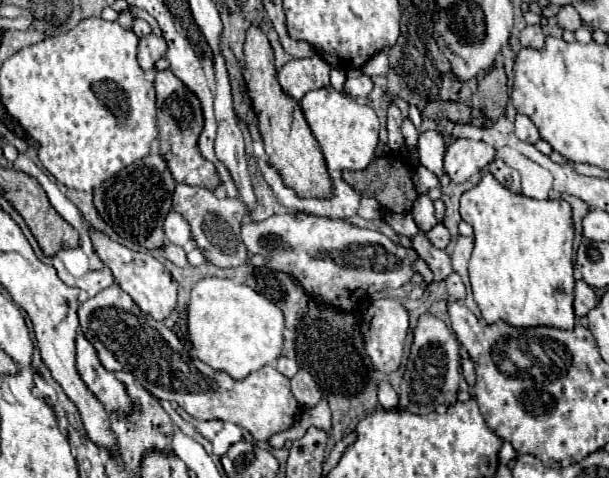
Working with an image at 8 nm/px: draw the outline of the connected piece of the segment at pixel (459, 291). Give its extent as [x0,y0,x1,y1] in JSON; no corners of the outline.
[445,272,465,302]

